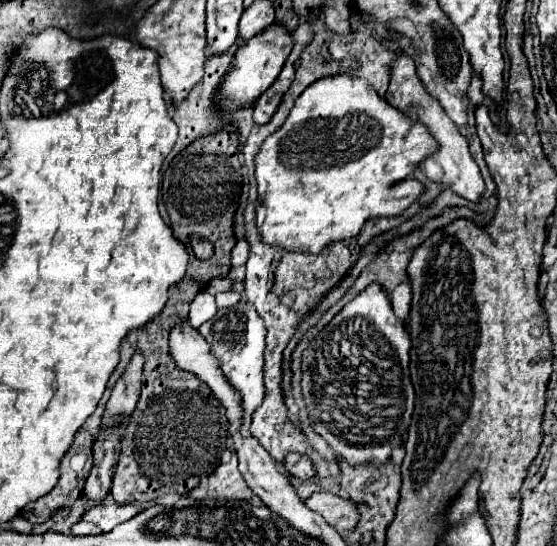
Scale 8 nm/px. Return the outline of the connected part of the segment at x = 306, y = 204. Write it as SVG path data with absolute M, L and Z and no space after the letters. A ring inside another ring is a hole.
M349 74L321 78L295 100L285 124L265 138L255 154L257 194L261 200L255 210L255 224L261 232L261 240L289 252L301 250L319 254L325 246L355 236L367 218L401 214L423 192L421 182L405 178L409 178L419 162L433 154L435 148L435 140L421 122L413 122L407 114L381 100L363 78Z

